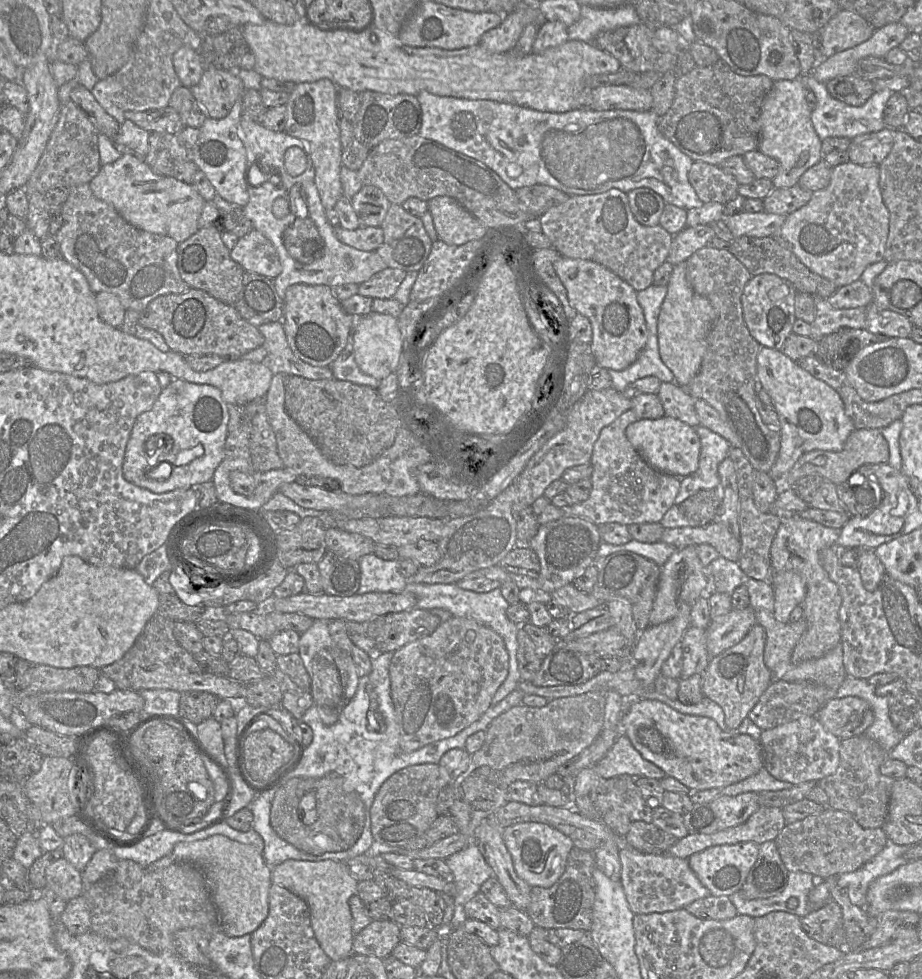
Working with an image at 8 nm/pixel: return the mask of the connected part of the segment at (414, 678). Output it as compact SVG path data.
M451 617L430 635L396 650L390 662L391 697L400 730L400 752L410 753L427 744L453 737L477 721L509 673L509 654L501 636L472 619Z

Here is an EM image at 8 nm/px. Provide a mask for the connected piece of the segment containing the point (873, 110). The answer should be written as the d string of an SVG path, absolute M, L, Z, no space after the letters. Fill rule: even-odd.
M811 74L801 76L803 76L805 86L816 97L816 106L811 111L810 117L813 127L821 140L828 137L845 137L852 140L858 135L877 132L886 127L883 120L883 111L887 101L894 93L892 90L884 89L874 92L862 106L855 107L833 98L829 94L825 83L817 81Z

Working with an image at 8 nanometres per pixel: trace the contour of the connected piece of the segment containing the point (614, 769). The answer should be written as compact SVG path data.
M620 734L612 748L596 764L595 770L602 779L630 775L661 780L666 776L662 769L643 758L625 734Z

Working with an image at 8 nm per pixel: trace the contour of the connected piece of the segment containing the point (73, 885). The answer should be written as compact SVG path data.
M64 857L57 859L46 867L45 877L46 887L67 902L82 895L85 890L81 871Z

